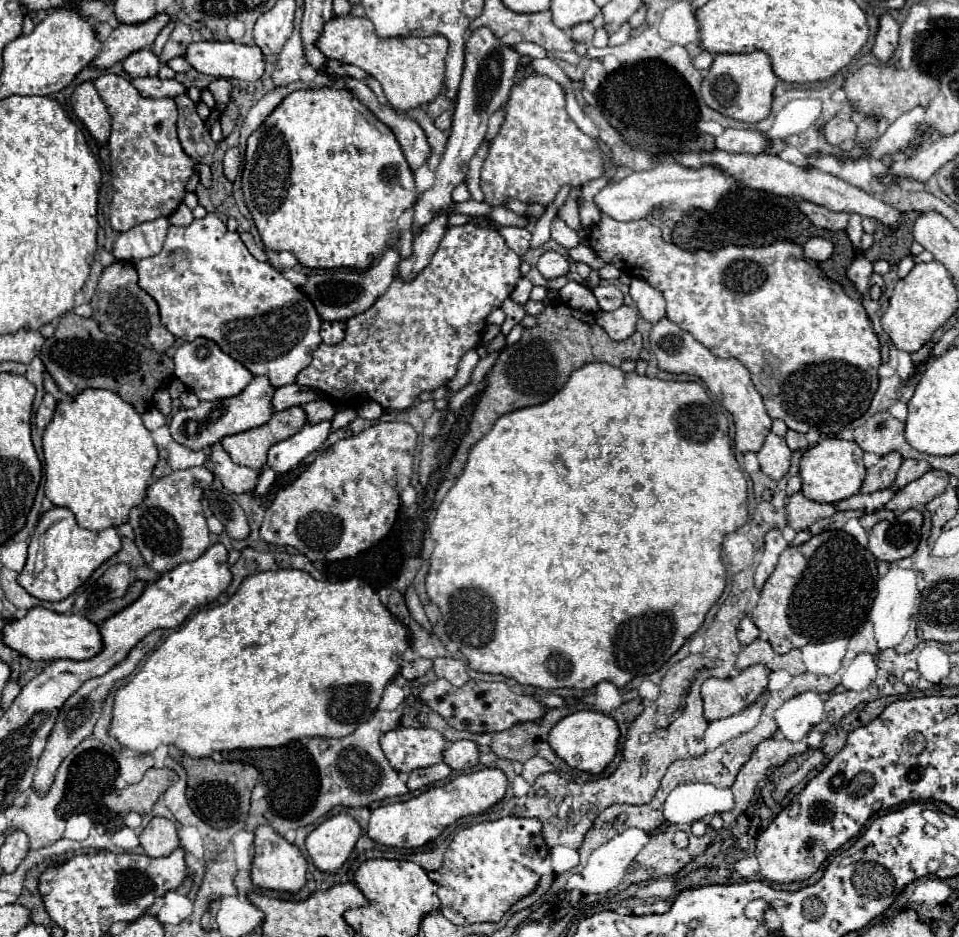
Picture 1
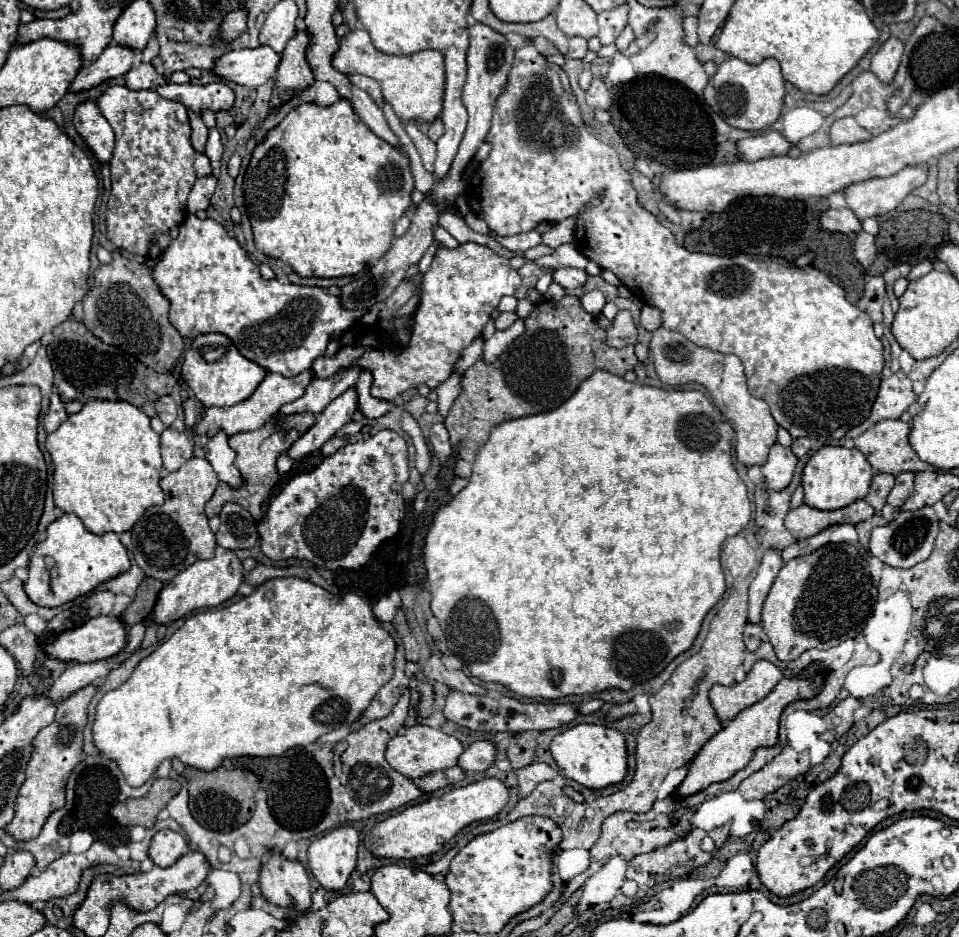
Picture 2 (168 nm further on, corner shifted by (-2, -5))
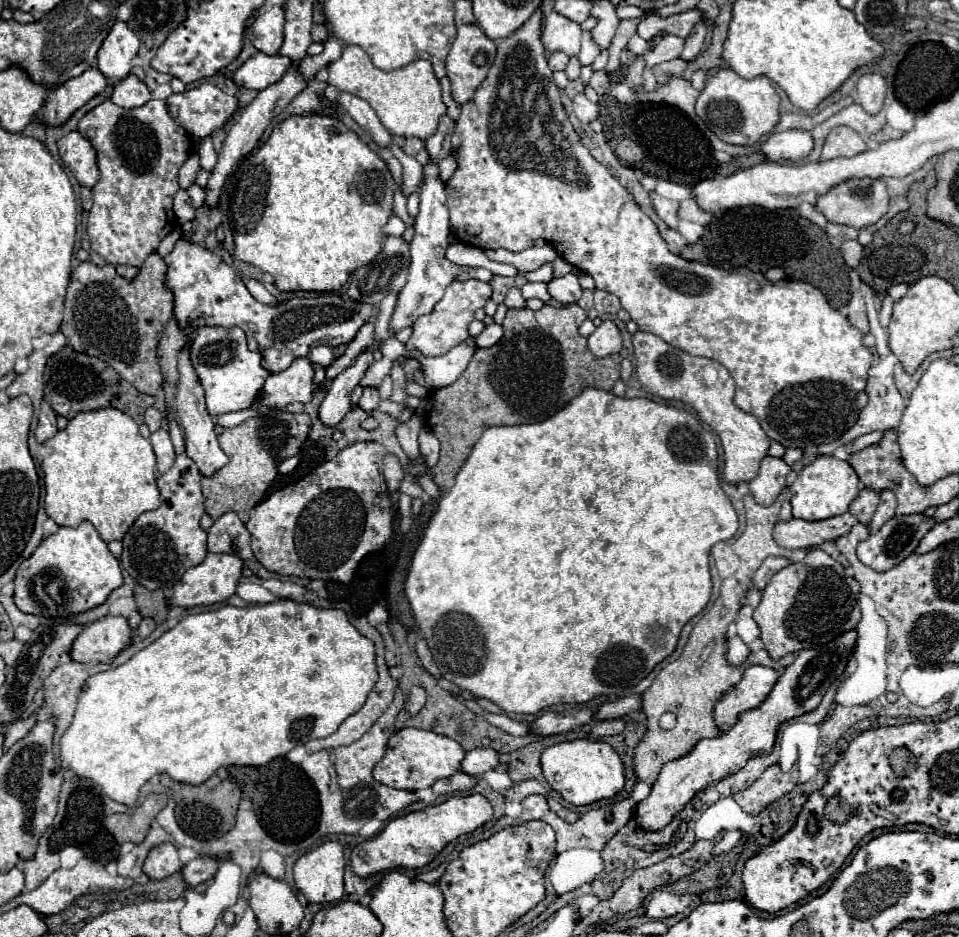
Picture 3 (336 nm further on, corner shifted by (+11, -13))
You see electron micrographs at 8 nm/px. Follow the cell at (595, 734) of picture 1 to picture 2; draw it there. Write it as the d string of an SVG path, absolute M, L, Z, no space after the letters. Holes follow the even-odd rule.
M577 724L557 734L551 742L551 754L563 776L587 788L605 788L609 784L617 784L625 778L627 772L627 750L623 734L615 728L599 724Z

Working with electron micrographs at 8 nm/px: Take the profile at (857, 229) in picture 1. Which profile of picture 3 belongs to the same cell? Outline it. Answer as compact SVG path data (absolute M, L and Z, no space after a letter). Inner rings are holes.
M850 178L834 188L830 188L826 194L818 196L816 210L826 216L828 222L852 226L852 228L864 228L870 224L876 224L886 212L888 212L888 192L884 180L872 180L872 178Z

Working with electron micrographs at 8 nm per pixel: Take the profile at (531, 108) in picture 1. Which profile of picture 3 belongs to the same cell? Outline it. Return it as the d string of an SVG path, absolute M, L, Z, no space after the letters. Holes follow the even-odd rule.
M538 8L522 28L518 28L516 32L512 32L510 36L506 36L500 44L498 44L498 52L496 52L496 60L488 70L486 80L478 86L478 90L474 92L474 98L466 104L462 104L462 114L456 120L456 130L452 134L452 156L456 158L458 166L456 172L452 174L452 178L446 182L446 196L448 196L448 210L450 210L450 232L452 236L466 244L466 246L476 246L480 250L488 250L488 248L504 248L510 252L522 252L530 246L534 246L534 240L542 238L548 244L552 244L558 254L570 262L572 266L576 266L578 270L590 274L594 278L596 290L604 290L610 294L616 294L622 302L622 308L628 310L630 318L638 324L638 330L644 332L652 332L656 336L660 336L664 342L668 342L670 346L676 346L692 356L706 356L712 358L716 362L720 362L724 368L728 368L728 372L732 374L734 382L736 382L736 398L734 404L756 416L762 430L768 434L768 438L780 442L784 448L804 448L808 444L826 444L826 442L834 442L838 440L850 426L854 426L854 420L858 420L860 410L866 406L866 378L868 378L868 370L872 364L872 352L862 344L862 332L850 324L850 320L846 318L846 306L838 310L834 310L828 300L824 298L824 294L814 288L812 284L806 282L794 282L794 280L780 280L780 282L756 282L744 274L732 272L732 270L722 270L722 268L714 268L714 266L706 266L700 262L688 262L682 256L676 256L668 250L664 238L660 236L656 224L640 210L640 206L634 202L634 198L630 196L630 192L610 174L610 170L606 166L602 166L600 162L594 160L594 156L590 154L590 150L582 144L580 136L576 134L576 130L572 128L568 114L562 108L560 102L560 90L552 80L552 70L548 68L546 62L546 50L540 42L542 36L542 10ZM520 136L536 136L534 142L530 144L520 144Z

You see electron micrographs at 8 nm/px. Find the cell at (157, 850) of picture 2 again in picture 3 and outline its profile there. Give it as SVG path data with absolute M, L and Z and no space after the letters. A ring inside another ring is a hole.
M160 844L154 848L144 864L144 874L148 874L152 880L164 880L178 872L182 868L182 862L178 858L178 850L174 844Z

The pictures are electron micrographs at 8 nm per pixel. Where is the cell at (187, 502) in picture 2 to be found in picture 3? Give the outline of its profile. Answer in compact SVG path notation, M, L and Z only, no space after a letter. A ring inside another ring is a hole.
M178 454L174 466L158 478L160 506L144 512L124 536L122 566L144 588L172 588L182 574L206 558L206 532L200 528L204 514L204 496L200 492L200 470L186 454Z

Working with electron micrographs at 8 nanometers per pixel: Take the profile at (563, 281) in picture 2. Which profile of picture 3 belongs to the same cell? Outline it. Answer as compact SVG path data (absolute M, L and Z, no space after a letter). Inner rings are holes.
M572 272L562 278L552 278L548 282L548 292L550 292L552 300L558 304L572 304L572 302L578 302L582 296L578 276Z

